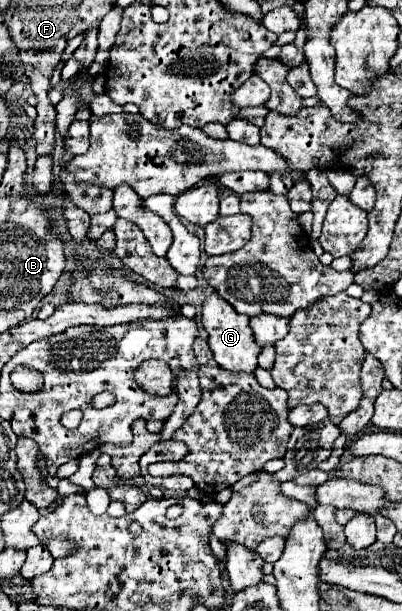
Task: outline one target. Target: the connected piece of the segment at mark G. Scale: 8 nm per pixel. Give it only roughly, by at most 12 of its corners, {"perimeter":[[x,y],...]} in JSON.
{"perimeter":[[217,292],[203,304],[215,362],[231,372],[257,370],[261,346],[249,316]]}

